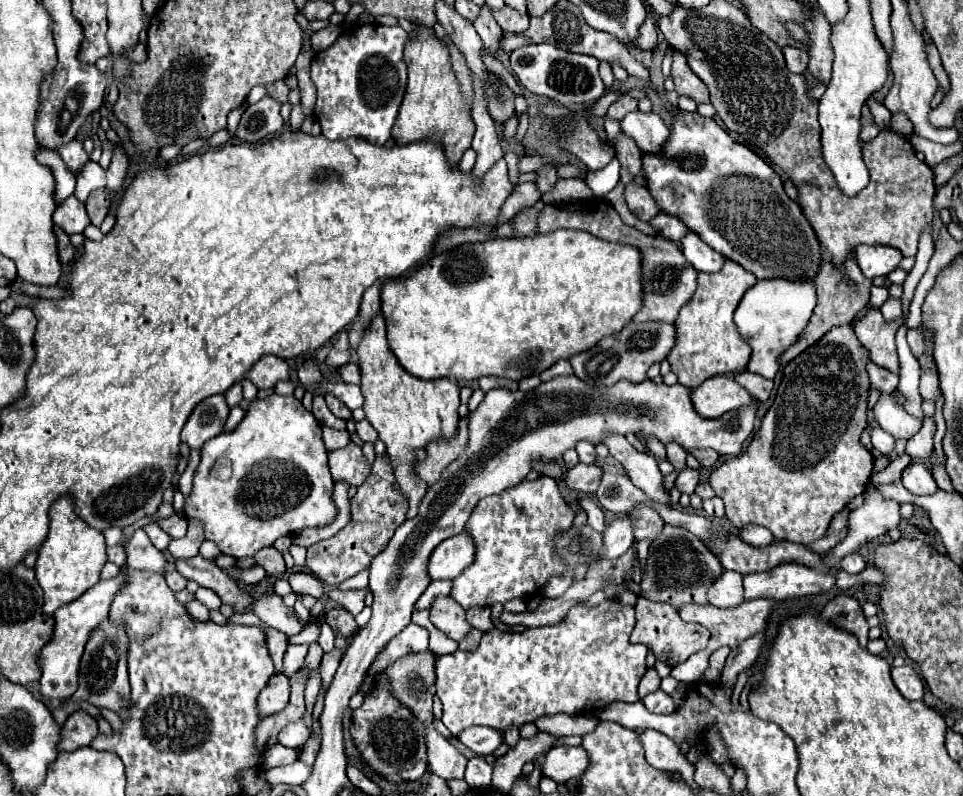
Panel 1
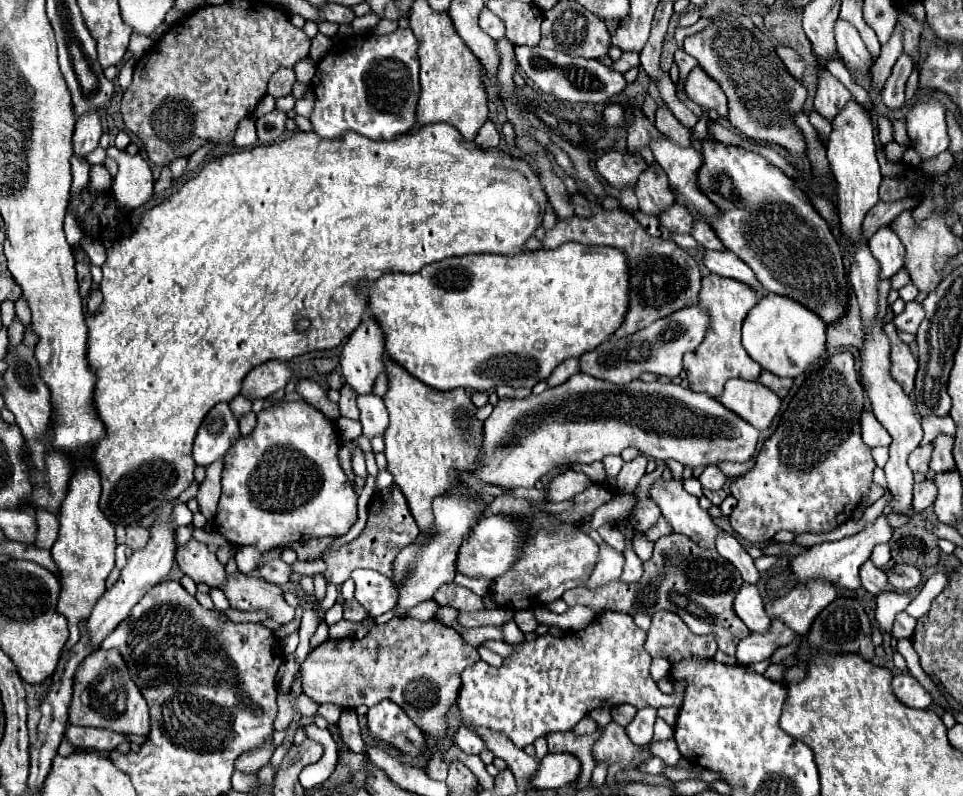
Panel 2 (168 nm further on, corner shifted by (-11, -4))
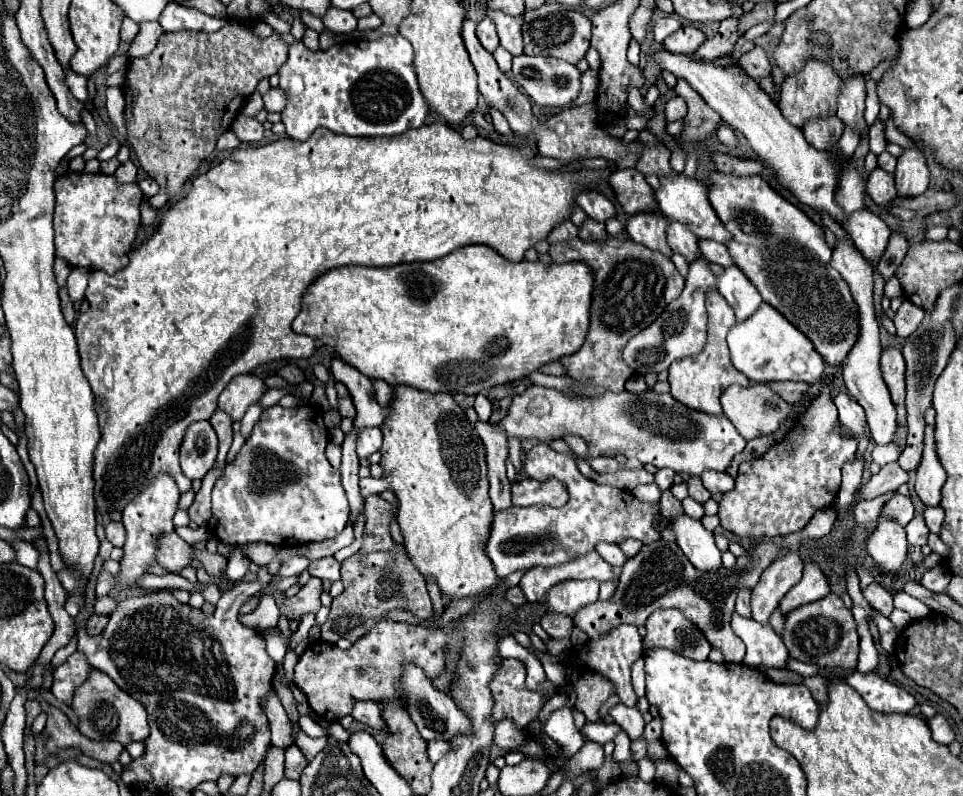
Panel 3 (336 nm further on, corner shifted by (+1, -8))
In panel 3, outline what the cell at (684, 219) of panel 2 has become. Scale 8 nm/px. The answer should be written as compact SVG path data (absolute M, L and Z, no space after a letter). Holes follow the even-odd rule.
M669 222L669 226L667 226L667 242L669 242L671 250L683 254L687 258L687 262L693 262L699 256L697 236L679 222Z

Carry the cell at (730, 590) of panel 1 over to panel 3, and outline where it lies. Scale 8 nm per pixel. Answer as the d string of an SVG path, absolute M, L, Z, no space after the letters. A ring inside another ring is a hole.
M735 612L731 616L731 626L747 646L747 654L743 658L745 666L757 668L765 664L771 668L783 668L789 654L783 640L773 632L769 624L763 626L753 618L743 618Z

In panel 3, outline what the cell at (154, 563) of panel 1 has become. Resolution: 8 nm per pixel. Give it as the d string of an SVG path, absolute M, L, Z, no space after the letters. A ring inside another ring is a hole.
M109 522L105 526L105 536L107 540L113 544L113 546L123 546L125 540L127 540L127 534L125 534L125 526L121 522Z

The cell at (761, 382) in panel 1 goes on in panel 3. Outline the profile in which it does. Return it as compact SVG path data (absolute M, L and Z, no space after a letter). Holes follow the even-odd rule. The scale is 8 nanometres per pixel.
M769 382L767 386L775 394L783 396L783 400L789 404L795 404L797 400L801 400L801 396L807 394L807 390L809 390L809 384L805 384L805 382Z

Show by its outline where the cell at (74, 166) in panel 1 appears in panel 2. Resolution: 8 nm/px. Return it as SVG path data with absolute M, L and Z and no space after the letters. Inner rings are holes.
M97 110L85 112L81 118L77 118L75 134L73 134L75 154L87 156L89 152L93 152L99 146L101 134L103 134L103 128L101 128L101 118Z

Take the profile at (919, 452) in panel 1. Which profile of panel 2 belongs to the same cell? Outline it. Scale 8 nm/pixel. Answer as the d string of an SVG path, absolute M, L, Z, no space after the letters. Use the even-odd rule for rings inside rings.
M931 444L915 448L915 450L911 452L911 456L909 456L909 462L907 462L909 468L911 468L913 472L929 474L929 458L931 458L931 450L933 450Z

